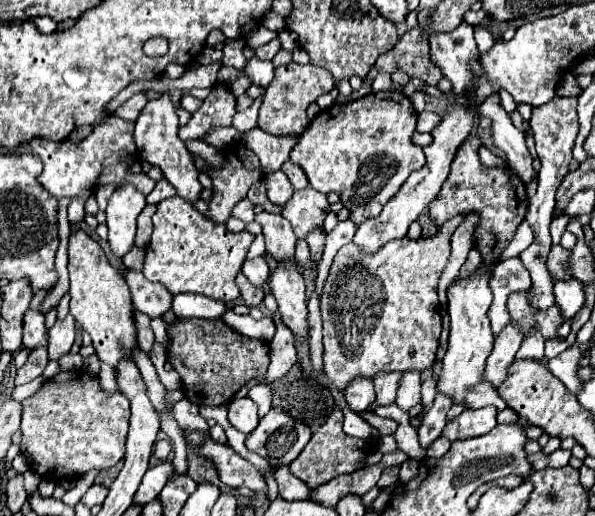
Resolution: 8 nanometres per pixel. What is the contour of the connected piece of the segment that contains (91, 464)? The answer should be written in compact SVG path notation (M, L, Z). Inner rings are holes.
M84 369L58 373L56 377L48 379L36 395L24 399L22 405L24 405L24 413L22 413L20 451L28 459L30 469L36 471L42 479L58 481L58 477L60 479L80 477L86 471L92 471L98 467L108 469L124 457L130 418L129 400L122 393L106 395L100 389L98 379L92 379Z

